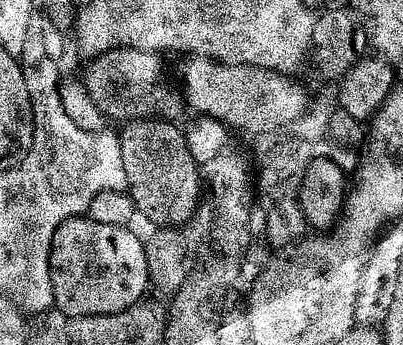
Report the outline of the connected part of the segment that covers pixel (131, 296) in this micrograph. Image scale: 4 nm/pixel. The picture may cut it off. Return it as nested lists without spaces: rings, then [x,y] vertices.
[[[78,218],[62,222],[54,234],[52,252],[49,255],[50,278],[53,282],[56,311],[66,316],[110,316],[138,307],[150,291],[146,266],[145,244],[129,228],[100,225],[90,218]]]

